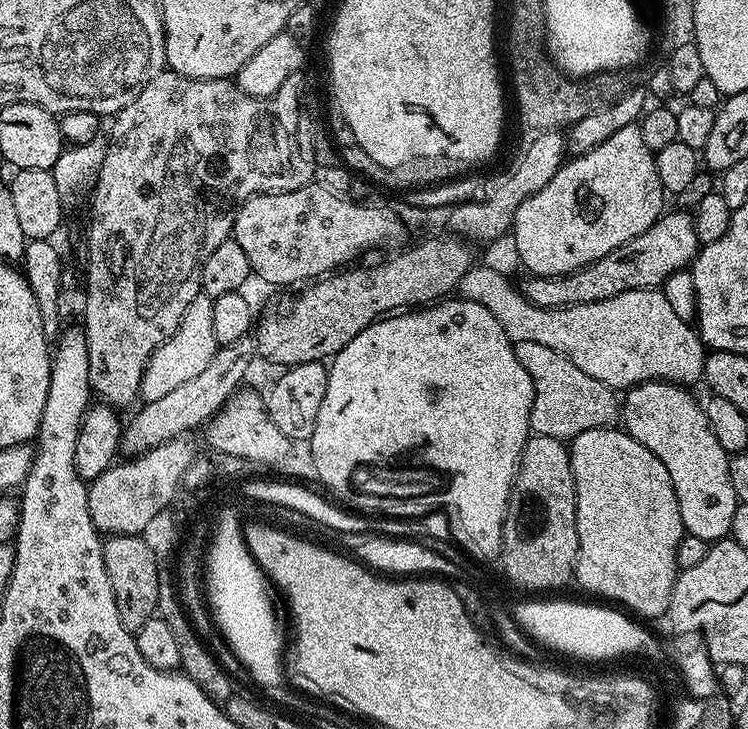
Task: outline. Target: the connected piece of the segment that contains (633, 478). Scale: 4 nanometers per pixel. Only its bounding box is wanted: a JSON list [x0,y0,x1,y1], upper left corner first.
[570,426,686,617]

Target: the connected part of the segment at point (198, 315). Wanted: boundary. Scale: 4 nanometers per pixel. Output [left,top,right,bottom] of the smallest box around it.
[139,294,218,404]

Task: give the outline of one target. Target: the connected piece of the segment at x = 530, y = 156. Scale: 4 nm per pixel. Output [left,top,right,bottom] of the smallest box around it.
[447,130,566,245]

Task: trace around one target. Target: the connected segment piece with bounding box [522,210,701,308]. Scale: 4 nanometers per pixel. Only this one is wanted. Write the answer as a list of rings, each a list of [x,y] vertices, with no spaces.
[[[668,210],[642,234],[638,234],[622,247],[610,250],[610,254],[587,264],[585,268],[567,272],[564,276],[525,275],[522,291],[524,297],[534,306],[569,308],[571,304],[589,304],[614,298],[614,294],[622,294],[628,288],[659,289],[672,274],[691,265],[700,247],[700,240],[694,234],[691,211]]]

